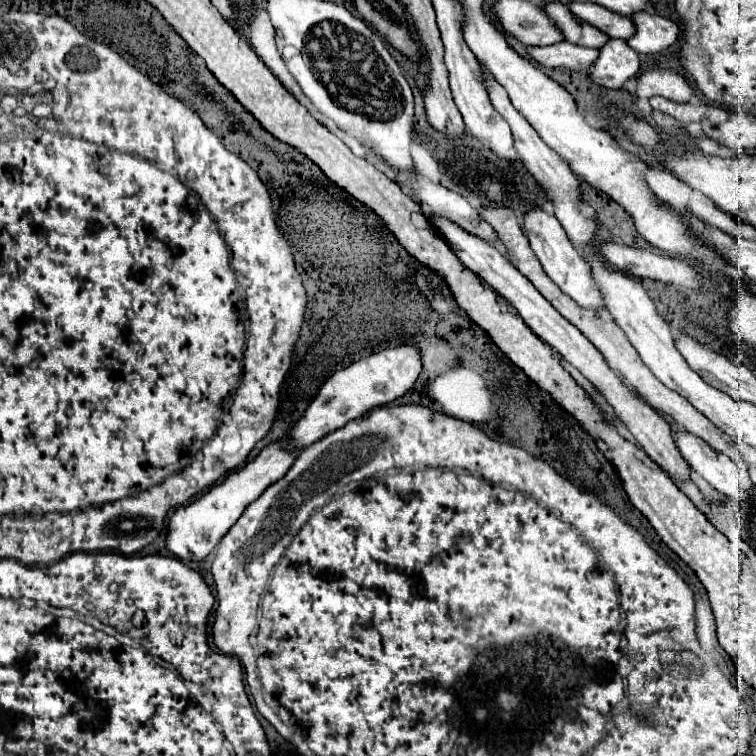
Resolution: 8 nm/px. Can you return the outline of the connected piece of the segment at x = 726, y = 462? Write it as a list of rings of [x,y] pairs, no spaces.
[[[684,428],[674,432],[674,438],[680,454],[692,466],[692,470],[696,470],[718,492],[738,502],[750,500],[752,480],[744,466],[738,466],[724,454],[716,454],[716,450],[712,450],[702,438],[688,434]]]

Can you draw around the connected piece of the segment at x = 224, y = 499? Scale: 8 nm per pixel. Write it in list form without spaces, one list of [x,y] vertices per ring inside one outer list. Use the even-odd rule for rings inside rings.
[[[274,442],[266,446],[252,462],[248,462],[244,468],[228,474],[224,482],[210,488],[204,496],[190,502],[188,506],[180,506],[172,516],[168,524],[166,534],[166,548],[176,554],[180,560],[196,560],[202,562],[214,546],[222,540],[222,536],[236,524],[236,520],[242,516],[242,512],[248,508],[250,502],[254,502],[270,484],[280,480],[286,470],[292,466],[298,452],[290,452],[286,442]]]

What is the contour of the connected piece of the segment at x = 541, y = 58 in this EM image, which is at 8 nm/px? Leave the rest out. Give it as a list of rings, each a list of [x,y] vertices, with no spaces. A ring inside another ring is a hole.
[[[564,40],[552,46],[528,46],[528,54],[546,68],[564,68],[578,72],[586,72],[598,58],[596,48],[584,48]]]

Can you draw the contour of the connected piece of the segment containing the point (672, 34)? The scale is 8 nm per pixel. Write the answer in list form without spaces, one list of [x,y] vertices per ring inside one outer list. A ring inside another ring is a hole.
[[[646,10],[634,12],[632,22],[636,32],[628,40],[628,46],[638,54],[660,52],[662,48],[674,44],[678,38],[678,26],[672,20],[662,18],[654,12],[652,14]]]

